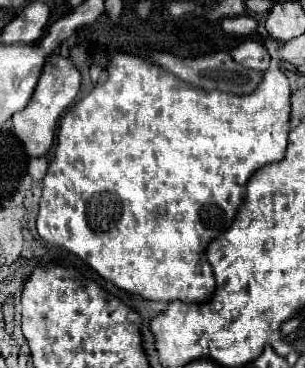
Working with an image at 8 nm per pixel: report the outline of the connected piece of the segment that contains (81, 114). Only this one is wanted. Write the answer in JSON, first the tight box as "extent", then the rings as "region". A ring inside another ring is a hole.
{"extent":[37,53,289,303],"region":[[[115,53],[107,65],[109,77],[105,83],[99,83],[93,87],[89,95],[85,95],[73,109],[65,113],[59,125],[57,133],[57,147],[55,157],[49,163],[47,175],[43,179],[43,195],[39,203],[39,217],[37,217],[37,231],[39,237],[55,247],[63,247],[83,261],[87,261],[103,279],[111,281],[119,289],[125,289],[129,293],[141,295],[145,299],[153,301],[175,301],[183,299],[185,303],[199,303],[209,299],[209,295],[215,289],[215,277],[211,271],[211,265],[205,259],[205,247],[211,239],[219,237],[229,229],[229,225],[235,219],[235,213],[243,201],[245,195],[245,183],[247,179],[265,163],[273,163],[283,159],[287,149],[287,135],[289,135],[289,81],[277,67],[277,63],[271,63],[271,67],[265,71],[261,83],[257,89],[249,95],[233,95],[233,93],[221,93],[221,91],[203,91],[193,89],[191,85],[177,79],[173,73],[161,69],[159,65],[133,55],[133,53]]]}

